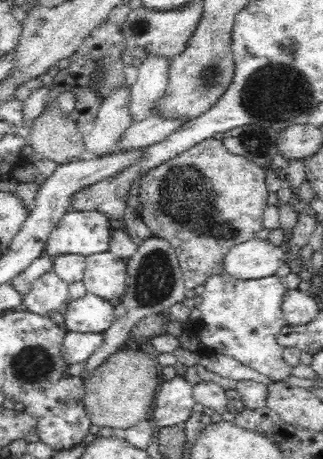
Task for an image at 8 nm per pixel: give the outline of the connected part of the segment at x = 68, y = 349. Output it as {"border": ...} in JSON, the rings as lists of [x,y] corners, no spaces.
{"border":[[[67,330],[61,345],[66,364],[84,363],[103,342],[102,333],[78,333]]]}

